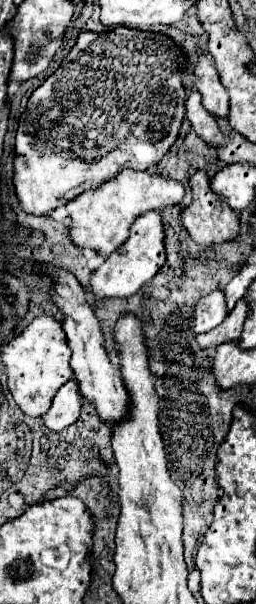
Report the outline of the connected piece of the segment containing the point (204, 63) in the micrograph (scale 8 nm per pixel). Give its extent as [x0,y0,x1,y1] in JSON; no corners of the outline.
[194,57,230,123]

